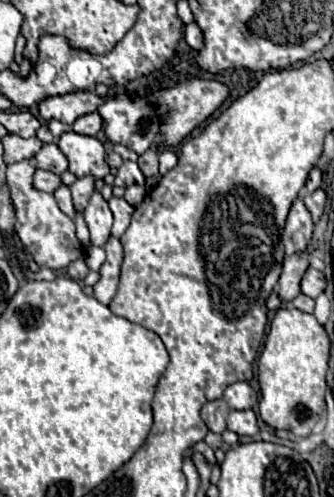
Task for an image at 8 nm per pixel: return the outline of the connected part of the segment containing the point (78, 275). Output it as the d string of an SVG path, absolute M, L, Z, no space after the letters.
M76 259L76 261L72 261L72 263L66 267L66 271L68 271L68 275L70 275L72 279L80 281L80 279L84 279L84 277L86 277L88 267L86 267L84 259Z

